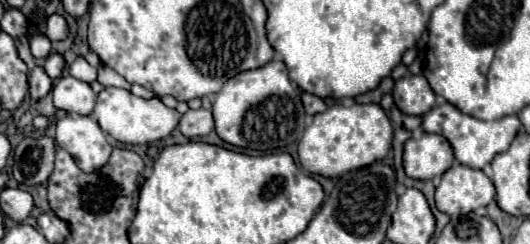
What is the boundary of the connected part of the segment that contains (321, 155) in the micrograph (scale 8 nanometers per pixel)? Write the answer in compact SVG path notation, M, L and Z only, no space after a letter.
M332 105L326 111L316 113L312 125L306 127L298 143L298 157L306 171L324 177L338 177L384 159L392 147L392 137L394 129L380 105Z

